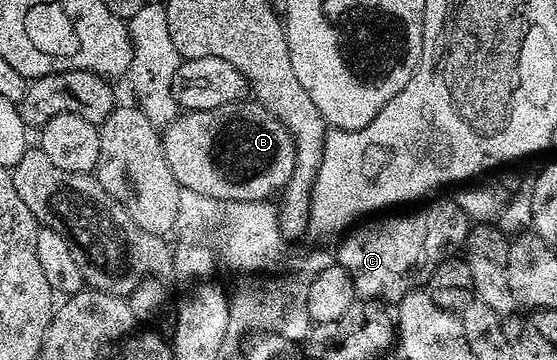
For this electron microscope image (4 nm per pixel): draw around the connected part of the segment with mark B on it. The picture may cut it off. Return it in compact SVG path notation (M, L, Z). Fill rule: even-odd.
M251 98L234 100L231 104L217 106L217 110L201 110L200 112L184 111L162 129L161 135L163 137L163 149L165 150L165 162L169 162L169 170L173 170L173 178L177 178L180 189L188 188L189 190L193 190L193 194L205 194L205 198L267 202L276 194L282 193L284 185L289 180L289 174L293 174L295 147L293 146L293 138L289 134L289 130L281 122L277 122L277 118L273 118L273 114L269 114L269 110L265 110Z

